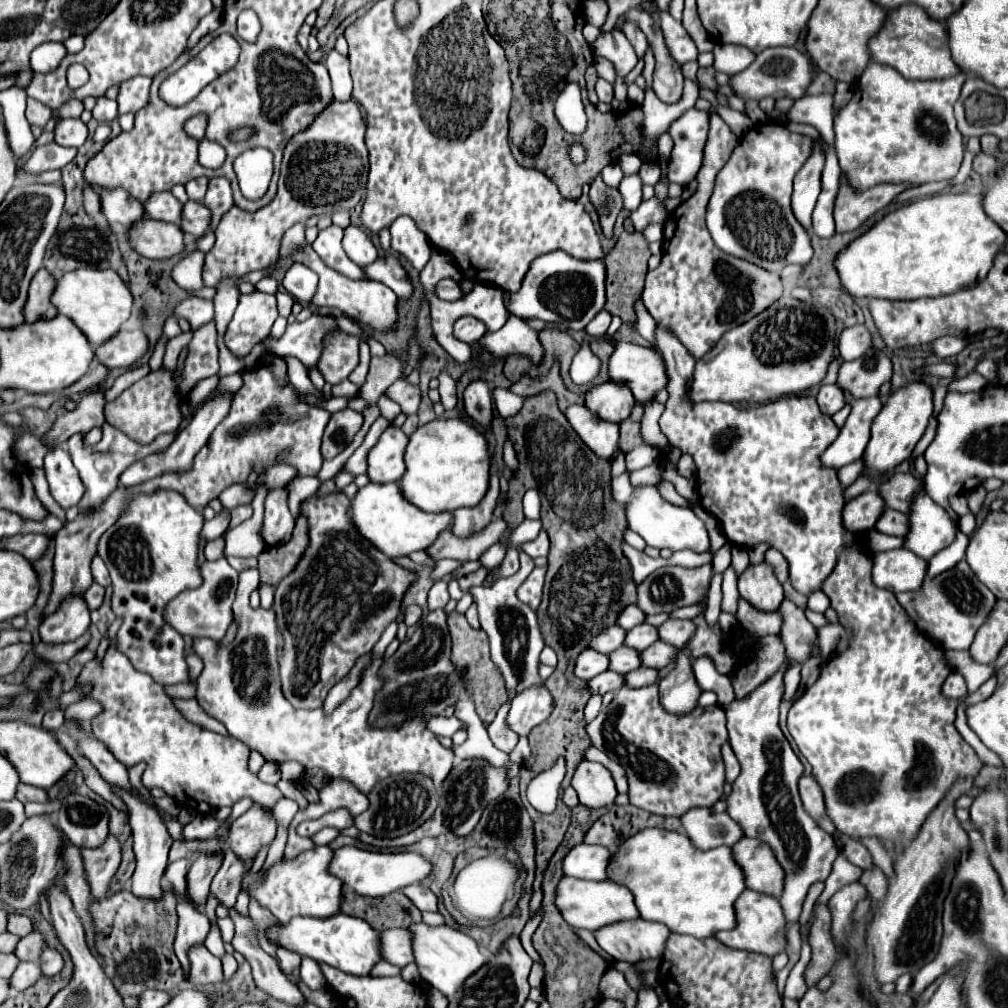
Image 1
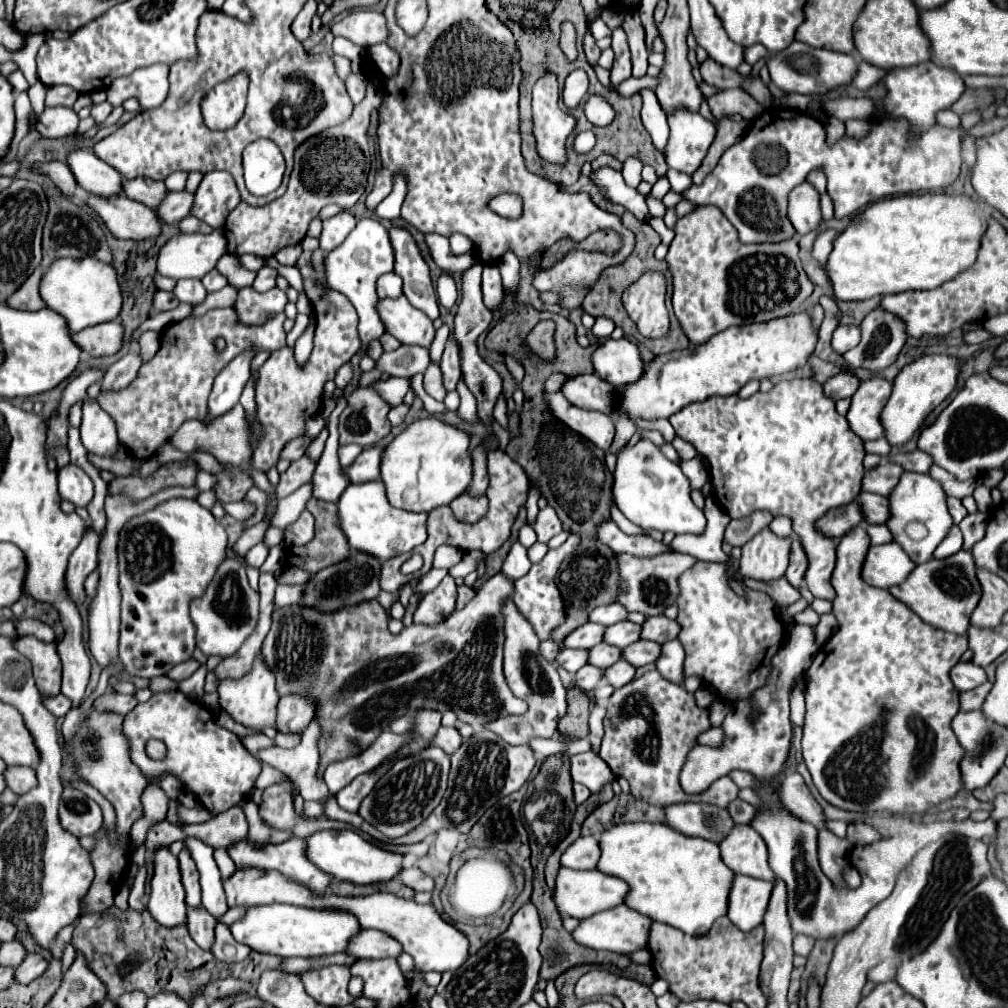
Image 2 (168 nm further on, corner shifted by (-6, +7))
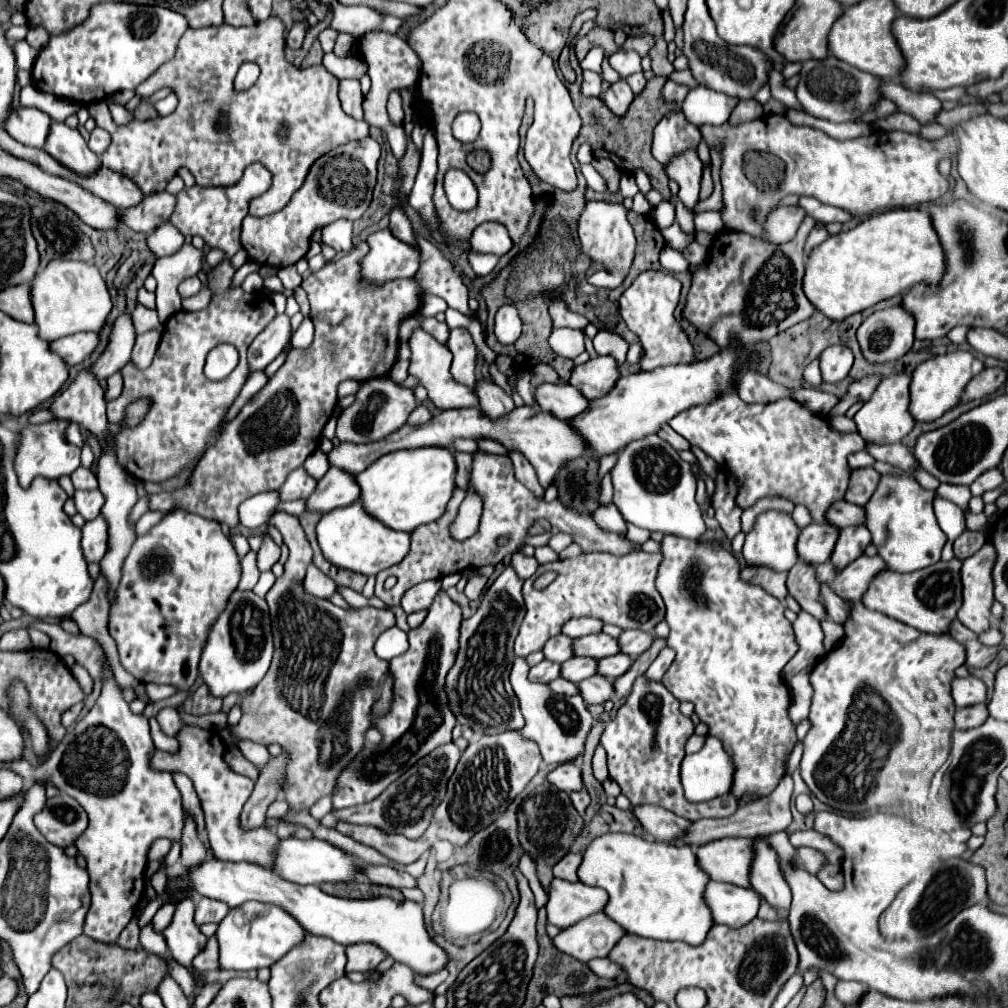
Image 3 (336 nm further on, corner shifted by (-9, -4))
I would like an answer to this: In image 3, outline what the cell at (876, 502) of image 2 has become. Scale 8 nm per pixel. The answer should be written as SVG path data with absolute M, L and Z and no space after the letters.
M841 500L829 508L827 522L837 528L845 528L847 524L865 524L867 522L865 508L855 506L855 504L847 504L845 500Z

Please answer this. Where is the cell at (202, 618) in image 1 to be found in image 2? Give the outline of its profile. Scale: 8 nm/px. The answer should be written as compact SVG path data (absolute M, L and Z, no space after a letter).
M226 559L224 565L220 565L216 577L208 585L204 597L198 597L190 605L190 617L196 625L196 641L200 651L210 657L216 655L220 659L234 657L242 643L254 633L258 625L258 613L260 613L260 595L250 587L244 567L234 561Z

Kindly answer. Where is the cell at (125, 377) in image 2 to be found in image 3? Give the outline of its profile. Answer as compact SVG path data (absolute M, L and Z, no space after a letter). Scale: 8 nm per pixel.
M151 330L147 334L137 336L135 348L131 352L131 362L135 364L135 368L145 370L153 362L153 356L157 352L159 340L161 340L161 332L157 332L157 330Z

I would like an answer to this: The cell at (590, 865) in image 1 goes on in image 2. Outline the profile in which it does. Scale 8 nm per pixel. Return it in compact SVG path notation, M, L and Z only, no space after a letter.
M578 837L560 857L562 867L570 869L594 869L600 855L596 837Z

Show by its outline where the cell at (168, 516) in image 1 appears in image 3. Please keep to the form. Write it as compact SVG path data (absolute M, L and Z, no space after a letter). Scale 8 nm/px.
M185 510L169 512L145 536L139 536L123 564L123 578L117 590L117 602L109 614L109 634L117 642L121 666L141 682L173 684L179 690L189 690L199 674L199 656L207 638L209 626L223 612L227 598L237 588L241 564L237 552L223 534L219 522L207 520Z

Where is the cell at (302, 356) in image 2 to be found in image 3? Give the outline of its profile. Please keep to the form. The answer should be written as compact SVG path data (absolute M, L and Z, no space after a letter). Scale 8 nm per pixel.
M305 318L305 320L303 320L303 324L299 326L299 330L297 330L297 332L293 334L293 338L291 338L293 348L307 350L307 348L311 346L311 342L313 342L313 332L315 332L315 328L313 328L311 318Z

